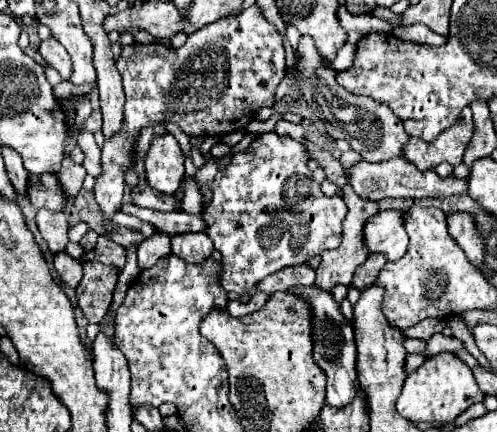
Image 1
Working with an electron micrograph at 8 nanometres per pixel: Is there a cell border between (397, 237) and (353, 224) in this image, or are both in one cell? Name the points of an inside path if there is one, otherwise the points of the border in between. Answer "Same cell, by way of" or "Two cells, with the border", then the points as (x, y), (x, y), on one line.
Two cells, with the border (370, 255), (368, 253), (367, 243), (364, 243), (364, 225), (367, 223), (367, 220), (371, 216), (374, 216), (376, 213), (380, 212)

